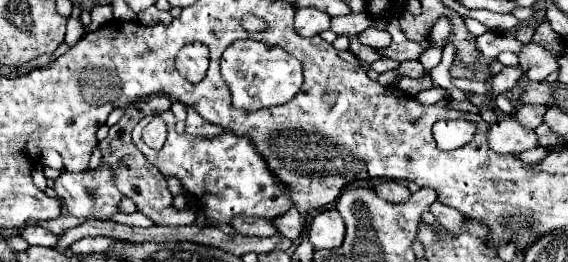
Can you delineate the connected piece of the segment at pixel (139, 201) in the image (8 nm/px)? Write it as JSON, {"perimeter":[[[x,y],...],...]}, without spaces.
{"perimeter":[[[166,95],[156,97],[156,107],[148,99],[138,99],[136,103],[132,103],[128,107],[124,117],[114,127],[110,127],[108,137],[104,141],[100,141],[98,147],[100,147],[100,153],[102,153],[102,165],[112,169],[112,173],[116,177],[116,187],[126,195],[119,203],[119,211],[130,214],[135,212],[137,210],[136,207],[138,207],[138,211],[142,211],[146,217],[150,217],[156,225],[174,225],[174,227],[178,227],[178,225],[192,225],[196,221],[194,207],[184,207],[180,211],[174,209],[172,195],[170,195],[170,191],[166,187],[164,175],[144,157],[144,153],[140,153],[136,149],[136,145],[132,145],[132,139],[130,139],[130,133],[132,133],[134,125],[144,115],[158,113],[160,109],[170,109],[170,105],[172,105],[172,101]]]}

